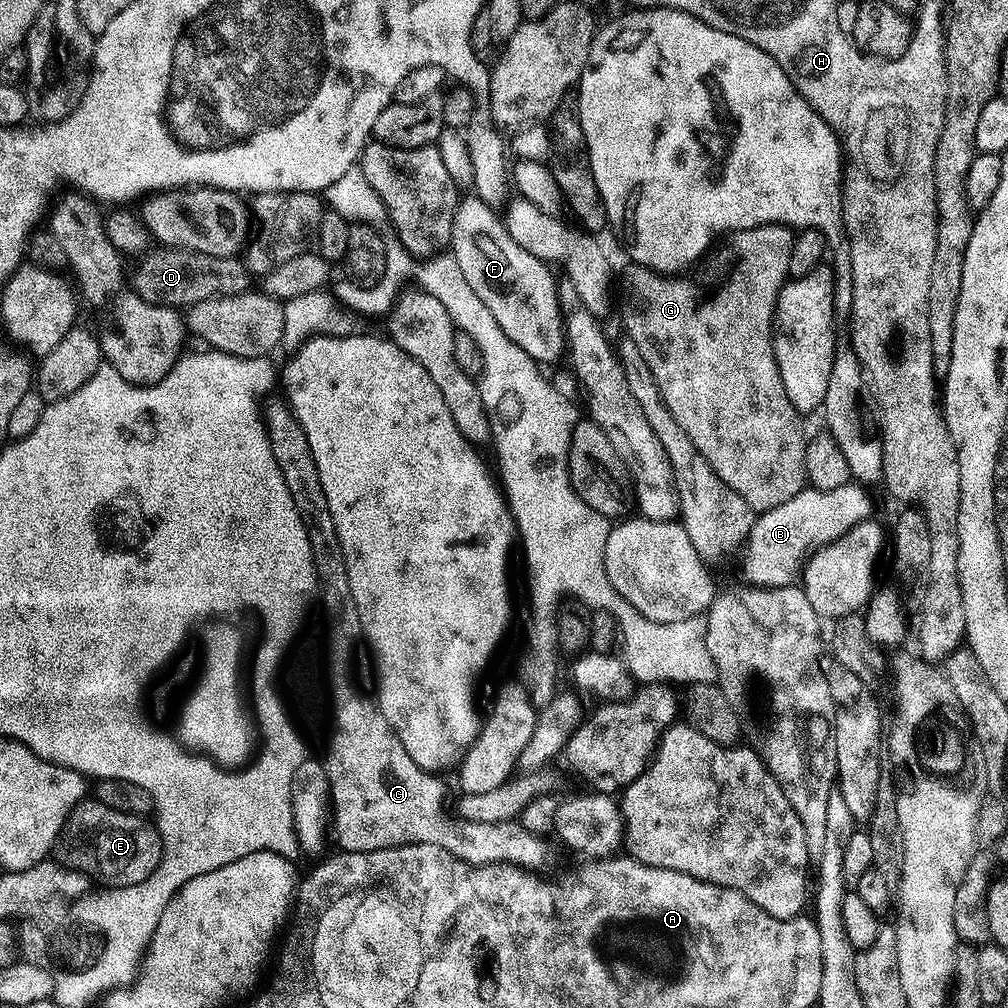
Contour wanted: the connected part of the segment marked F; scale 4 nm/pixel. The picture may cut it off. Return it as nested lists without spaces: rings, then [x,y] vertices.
[[[469,194],[465,200],[463,197],[457,203],[454,214],[450,255],[458,262],[466,282],[470,282],[470,290],[474,290],[478,298],[482,298],[482,303],[492,311],[498,326],[502,326],[502,330],[510,340],[517,346],[522,346],[522,350],[526,350],[530,358],[547,366],[554,363],[560,355],[563,357],[566,352],[565,321],[557,292],[558,280],[552,277],[553,269],[547,263],[534,257],[529,251],[522,250],[514,242],[514,238],[507,232],[505,221],[496,215],[498,215],[497,209],[482,202],[479,196]]]

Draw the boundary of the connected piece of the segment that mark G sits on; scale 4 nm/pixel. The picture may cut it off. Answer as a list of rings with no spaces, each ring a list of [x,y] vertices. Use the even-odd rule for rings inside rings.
[[[763,224],[757,228],[747,228],[744,232],[735,233],[732,244],[732,249],[728,252],[728,260],[720,260],[716,264],[716,269],[713,270],[712,276],[716,280],[720,280],[711,288],[708,284],[699,284],[696,280],[687,280],[687,275],[684,274],[665,274],[662,272],[655,272],[654,270],[642,266],[641,264],[629,263],[628,269],[624,273],[619,273],[618,282],[620,278],[620,316],[624,319],[624,333],[627,339],[634,342],[634,346],[638,346],[638,354],[642,354],[642,359],[645,360],[646,366],[650,366],[650,374],[654,374],[654,382],[658,382],[658,390],[662,394],[662,402],[666,402],[666,410],[670,410],[670,414],[674,414],[674,422],[678,422],[678,426],[682,426],[682,430],[686,430],[690,442],[694,442],[694,446],[698,446],[698,454],[702,454],[702,458],[706,458],[710,462],[710,466],[714,470],[714,474],[718,474],[718,478],[722,478],[722,482],[726,482],[726,486],[730,486],[730,490],[734,490],[734,494],[738,494],[748,505],[752,507],[753,513],[759,514],[766,510],[774,510],[774,506],[782,506],[782,502],[790,502],[790,498],[794,498],[794,494],[801,492],[806,486],[806,446],[808,445],[806,439],[806,431],[800,425],[802,420],[801,413],[796,411],[794,402],[790,402],[790,398],[786,398],[786,386],[782,386],[782,374],[778,374],[778,362],[774,358],[774,346],[772,345],[772,333],[774,331],[774,313],[776,310],[776,299],[782,290],[782,286],[789,279],[788,271],[790,270],[790,250],[794,246],[797,233],[789,228],[787,224]]]

